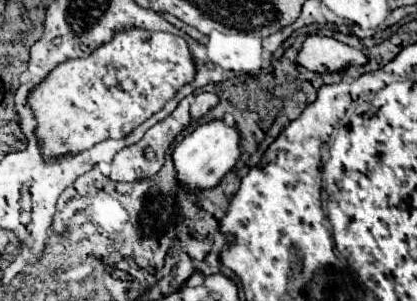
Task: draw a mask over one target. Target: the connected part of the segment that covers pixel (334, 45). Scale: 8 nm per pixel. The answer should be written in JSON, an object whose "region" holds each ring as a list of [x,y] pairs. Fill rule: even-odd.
{"region":[[[307,36],[299,64],[311,72],[341,72],[353,64],[367,64],[367,54],[329,36]]]}

